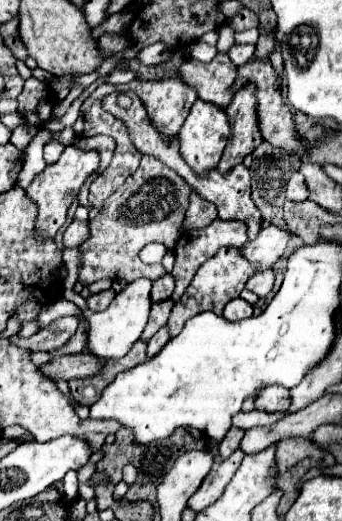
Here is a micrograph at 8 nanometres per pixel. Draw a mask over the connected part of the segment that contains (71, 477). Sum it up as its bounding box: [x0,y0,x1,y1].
[62,471,78,503]

